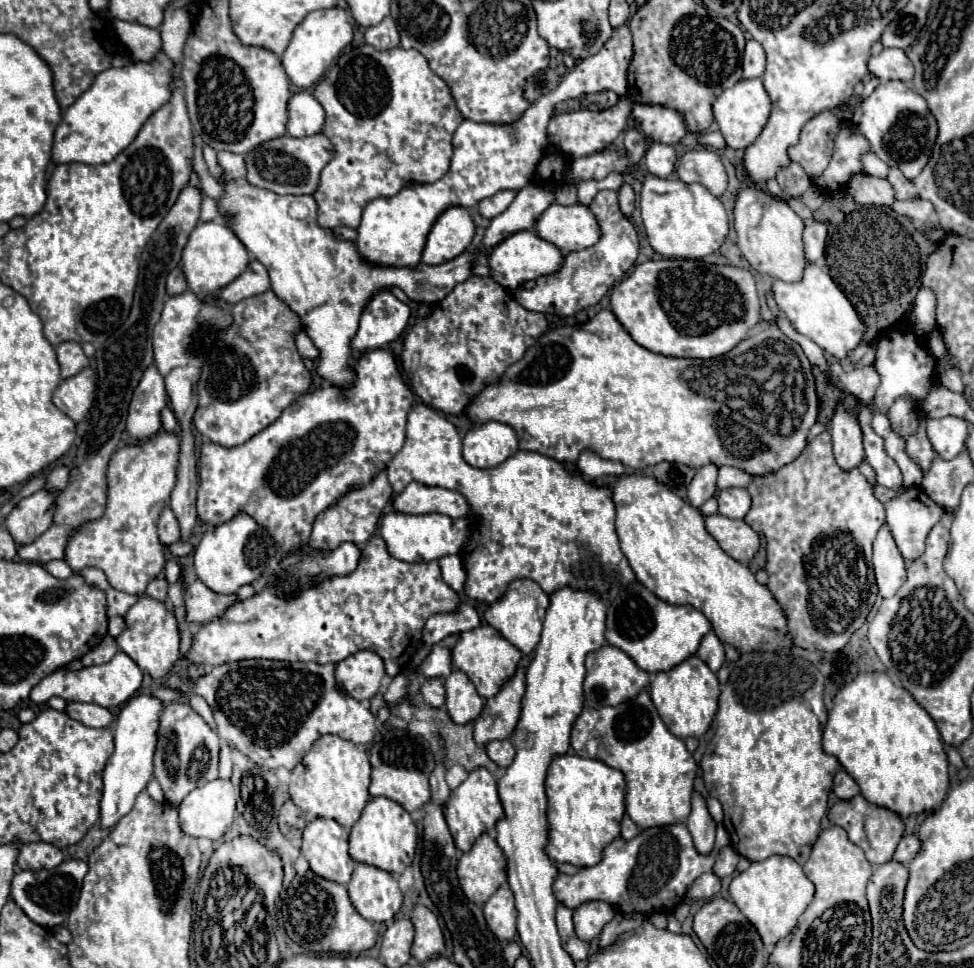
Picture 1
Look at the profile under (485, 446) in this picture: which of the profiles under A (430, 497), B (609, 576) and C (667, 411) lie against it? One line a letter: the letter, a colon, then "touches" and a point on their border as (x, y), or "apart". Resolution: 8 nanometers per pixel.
A: apart
B: touches (480, 467)
C: touches (505, 423)

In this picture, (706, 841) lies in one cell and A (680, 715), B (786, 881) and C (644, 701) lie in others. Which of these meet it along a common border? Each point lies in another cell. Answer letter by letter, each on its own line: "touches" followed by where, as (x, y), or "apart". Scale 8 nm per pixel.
A: apart
B: apart
C: touches (690, 806)

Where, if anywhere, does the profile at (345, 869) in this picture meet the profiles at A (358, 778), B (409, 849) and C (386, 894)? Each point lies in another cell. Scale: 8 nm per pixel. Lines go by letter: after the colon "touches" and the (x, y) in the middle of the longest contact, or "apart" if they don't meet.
A: touches (329, 818)
B: touches (348, 845)
C: touches (351, 873)

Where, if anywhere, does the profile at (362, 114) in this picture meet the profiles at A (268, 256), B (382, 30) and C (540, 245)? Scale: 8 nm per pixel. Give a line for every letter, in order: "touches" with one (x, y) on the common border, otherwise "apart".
A: touches (316, 215)
B: touches (379, 49)
C: apart

